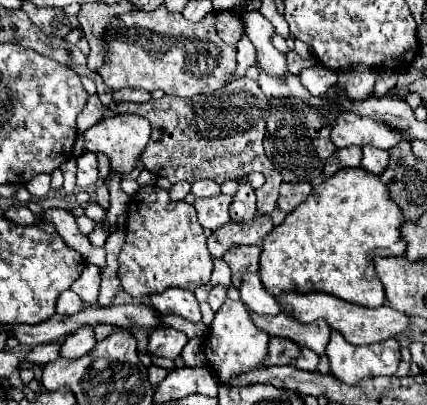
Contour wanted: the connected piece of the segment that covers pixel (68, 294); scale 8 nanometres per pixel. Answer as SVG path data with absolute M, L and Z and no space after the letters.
M65 290L61 292L59 300L57 300L57 314L77 314L83 310L83 300L73 292L73 290Z

